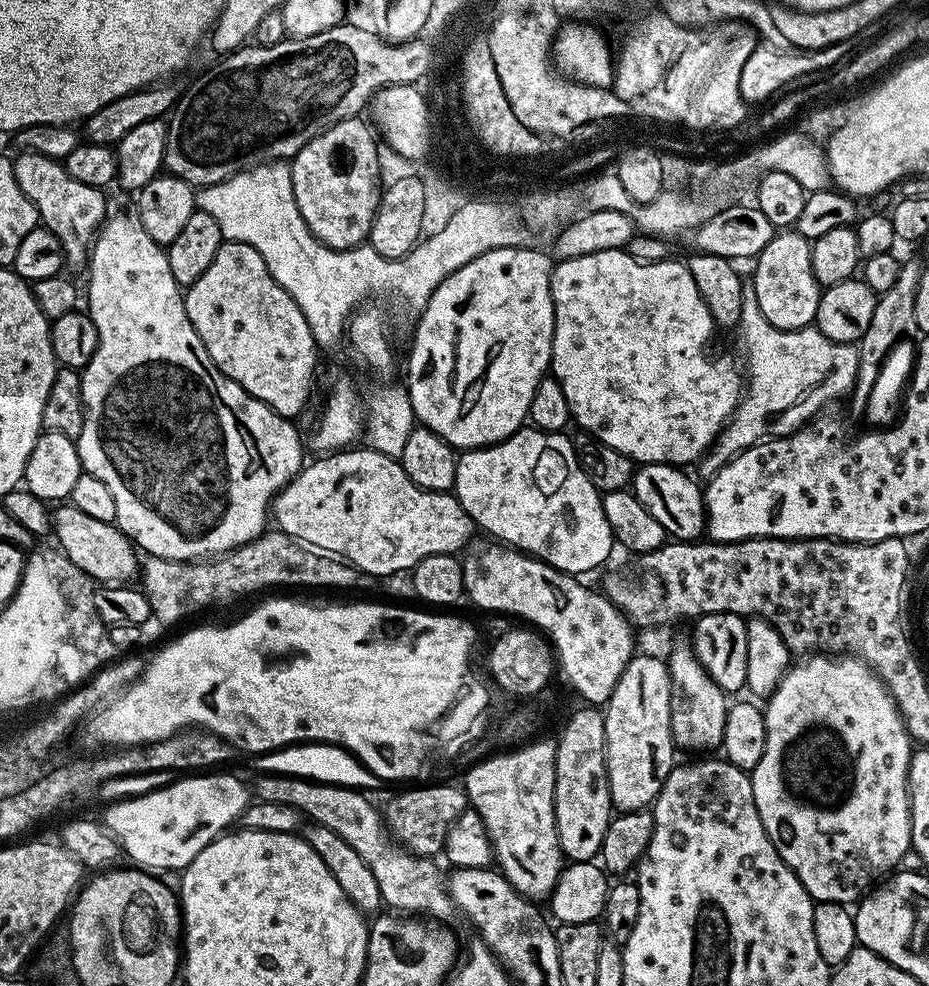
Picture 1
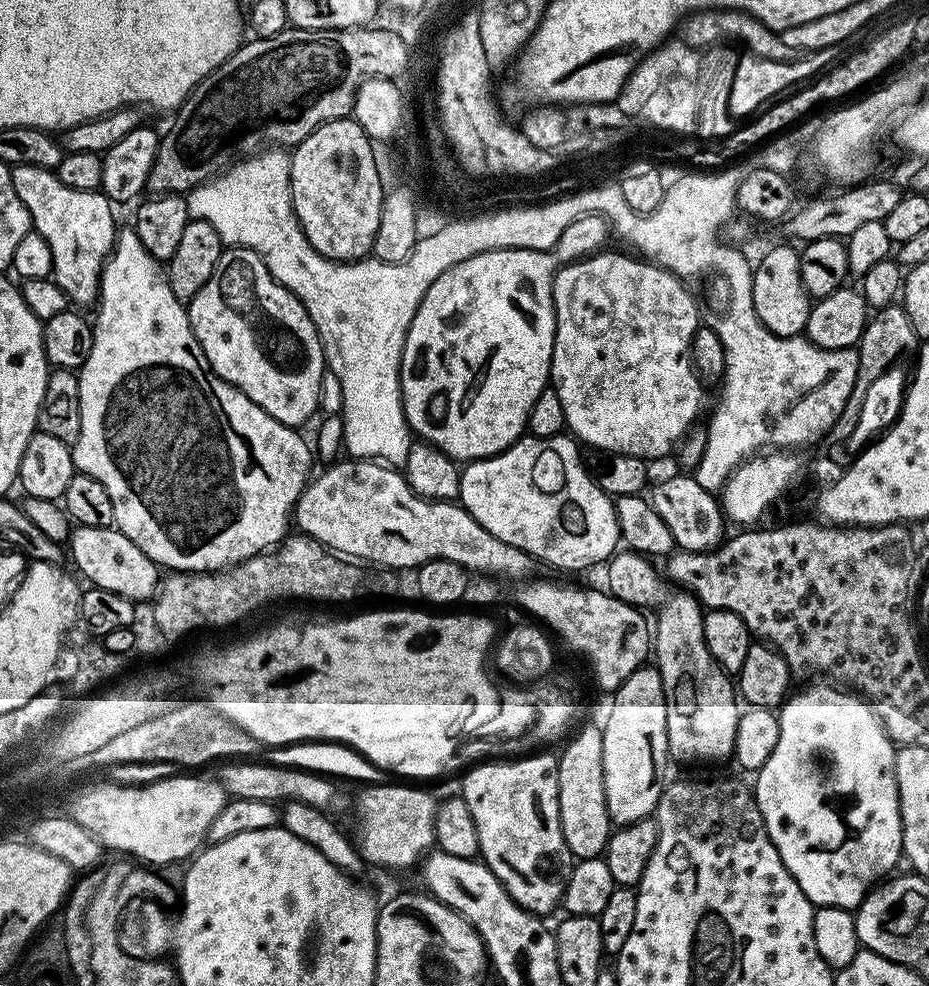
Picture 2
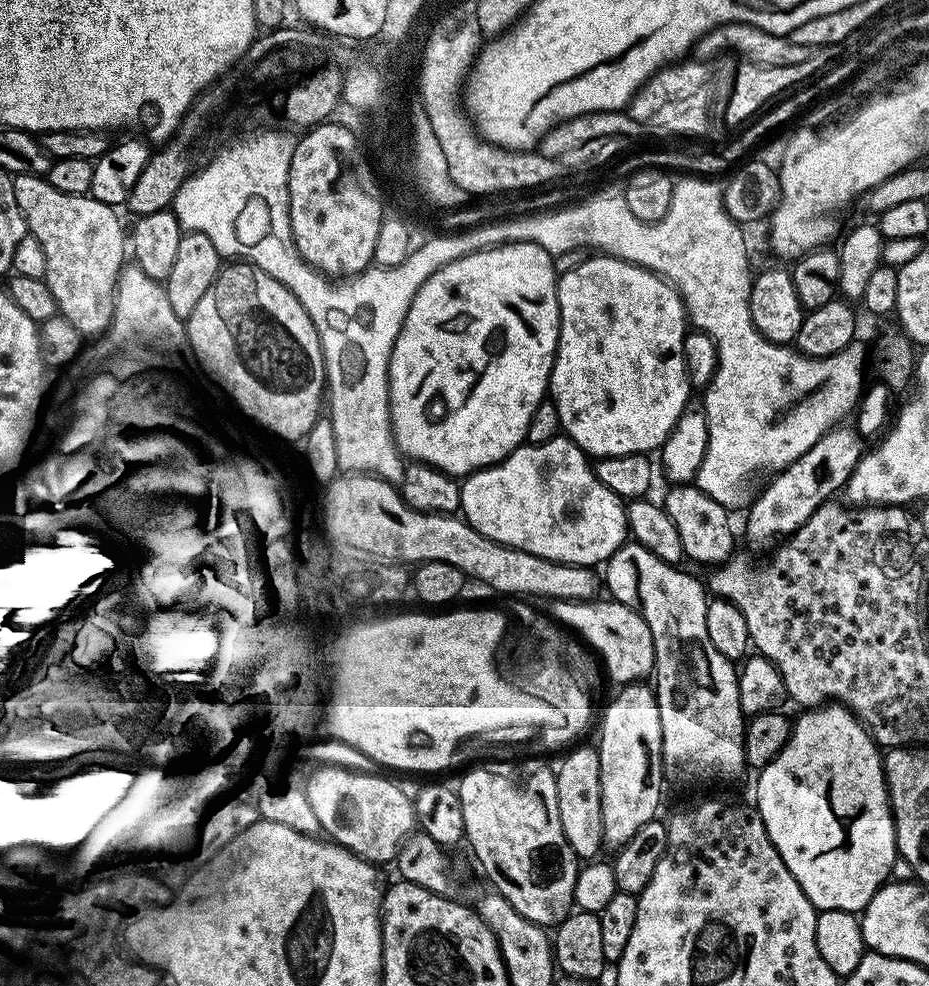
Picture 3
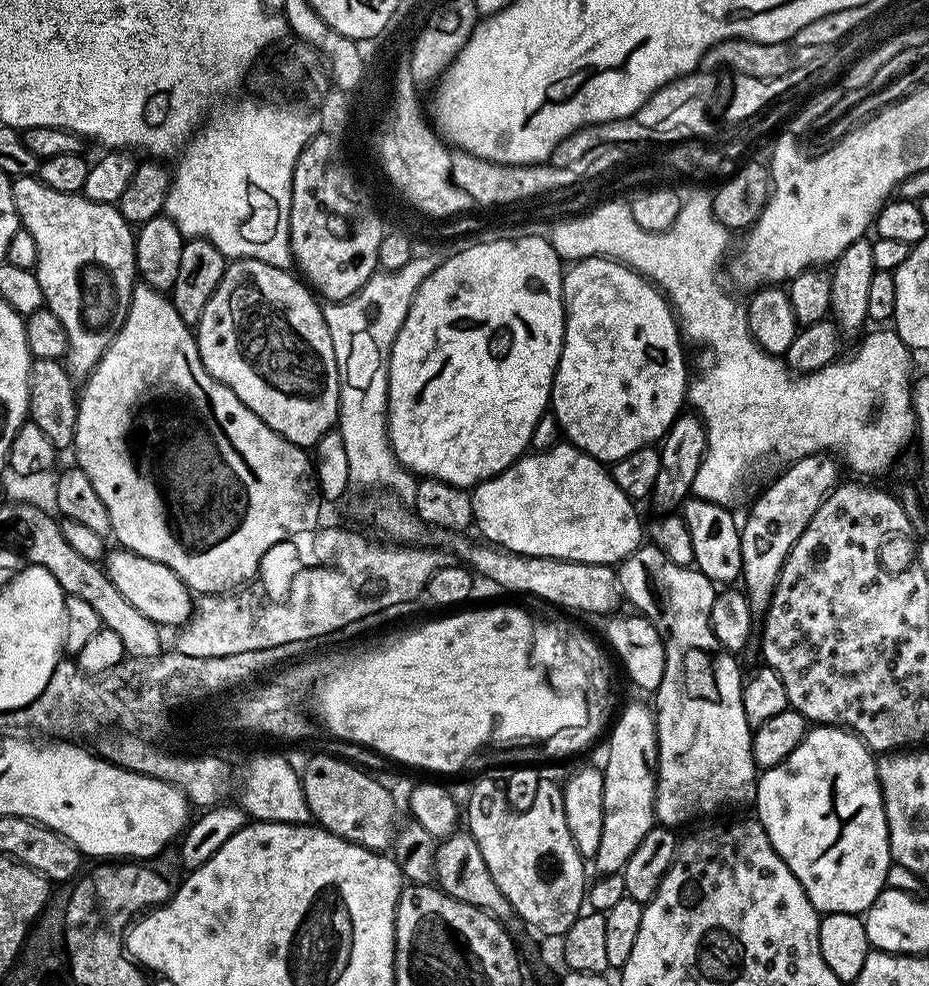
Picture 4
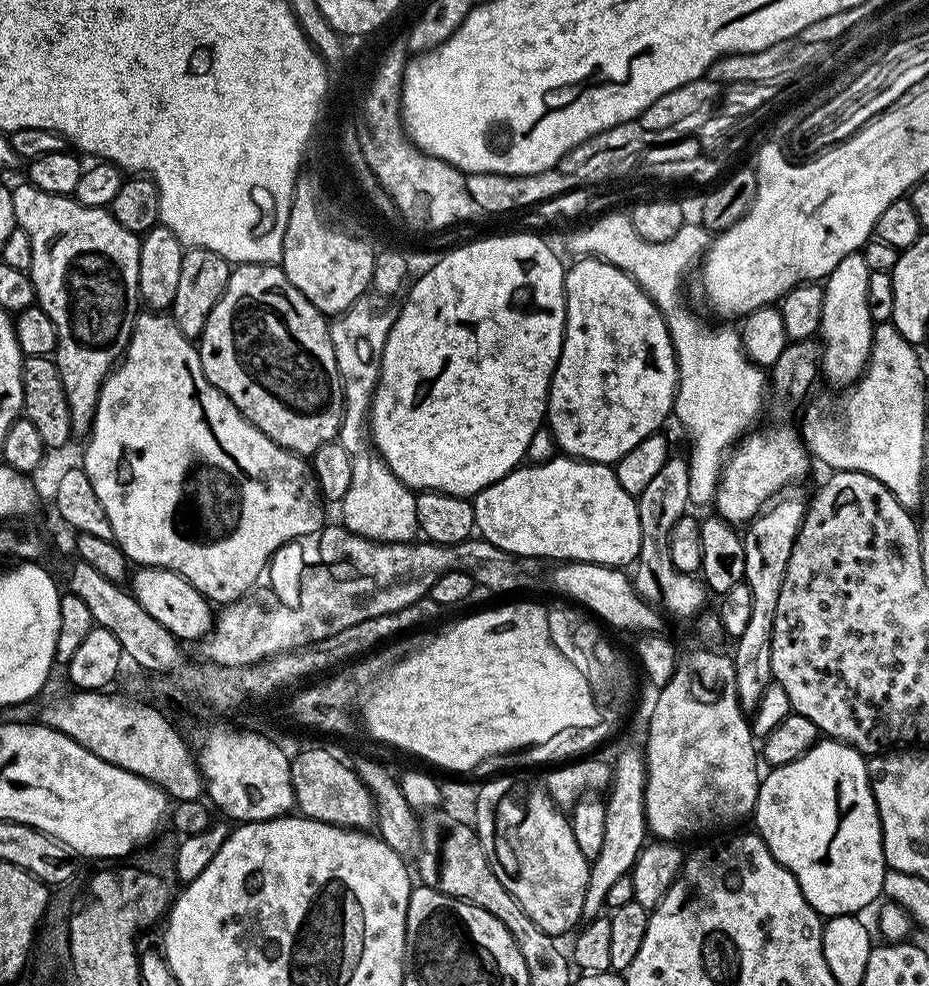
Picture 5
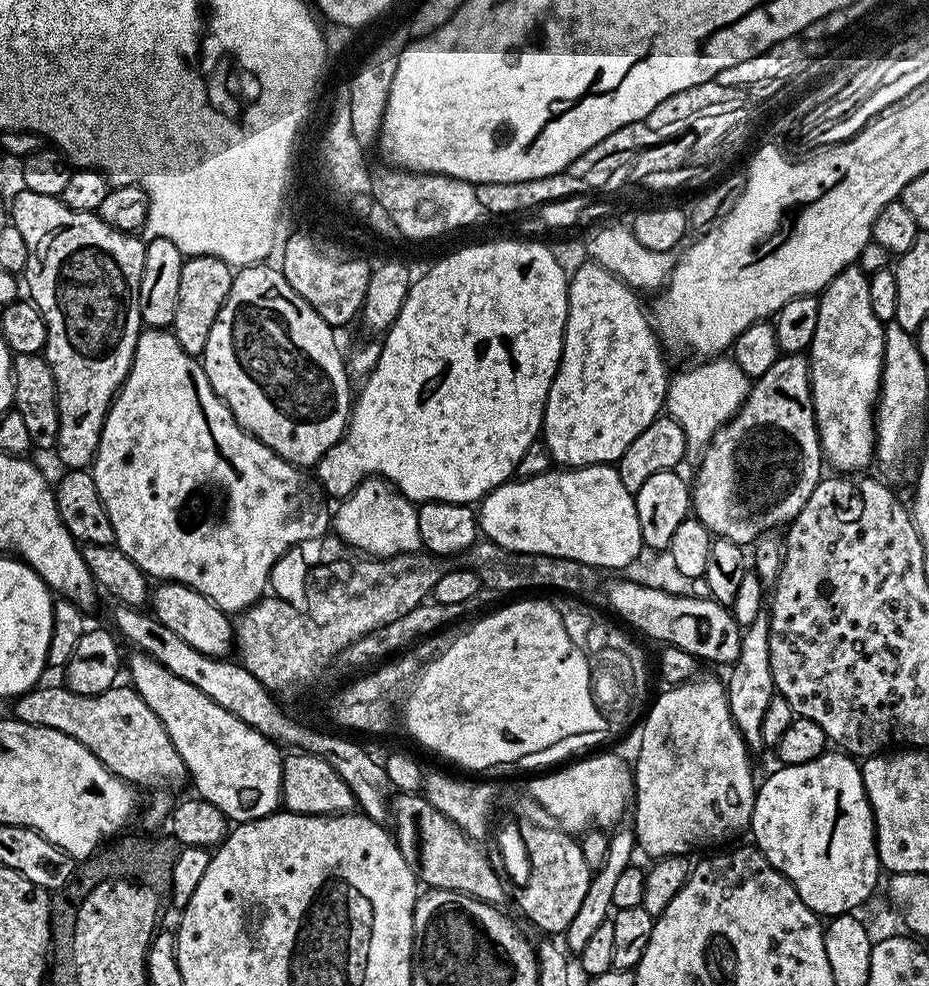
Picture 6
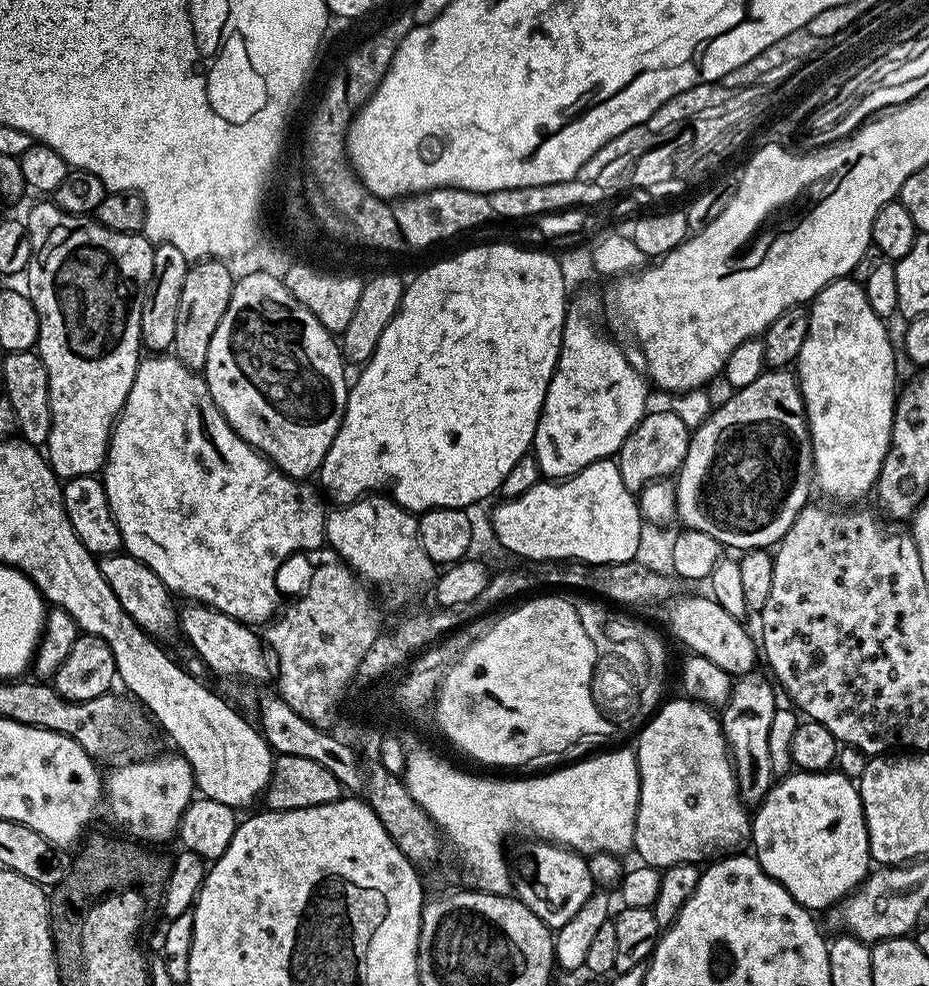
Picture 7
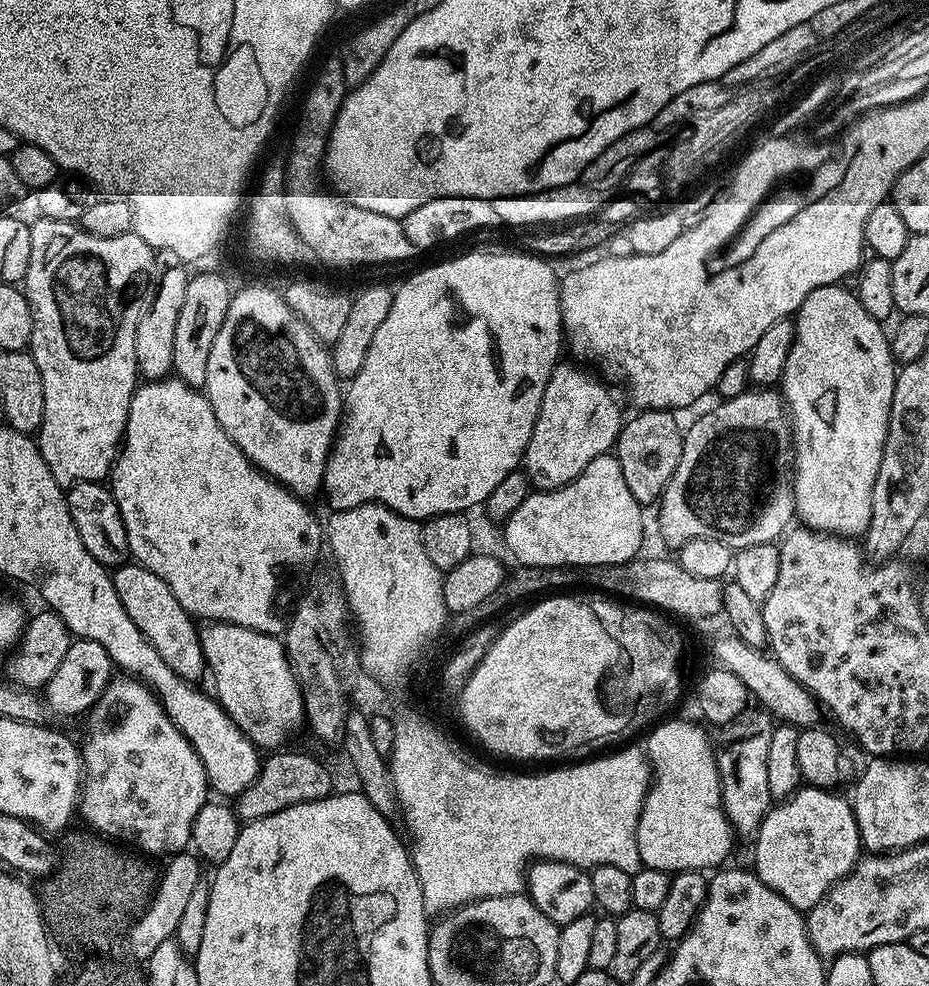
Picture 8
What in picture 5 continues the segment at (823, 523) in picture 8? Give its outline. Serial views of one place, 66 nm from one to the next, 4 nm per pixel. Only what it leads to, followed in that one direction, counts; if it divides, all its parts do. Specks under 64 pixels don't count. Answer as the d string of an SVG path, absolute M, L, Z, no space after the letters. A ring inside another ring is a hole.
M863 251L851 252L842 258L842 262L838 262L838 266L834 266L834 270L823 281L824 301L818 333L822 341L820 366L823 379L828 379L832 384L855 384L868 366L874 327L870 306L866 302L866 286L871 273Z

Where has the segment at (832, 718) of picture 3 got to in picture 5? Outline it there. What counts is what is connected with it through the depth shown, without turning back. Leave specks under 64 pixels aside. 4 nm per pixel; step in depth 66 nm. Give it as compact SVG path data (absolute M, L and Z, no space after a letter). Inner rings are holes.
M817 740L813 748L806 750L806 754L786 766L771 769L761 779L755 820L755 831L766 842L770 854L774 854L776 861L786 870L790 870L790 874L794 874L806 902L821 917L860 914L867 904L881 899L886 871L882 826L872 793L872 783L868 777L865 753L843 744L841 740Z

